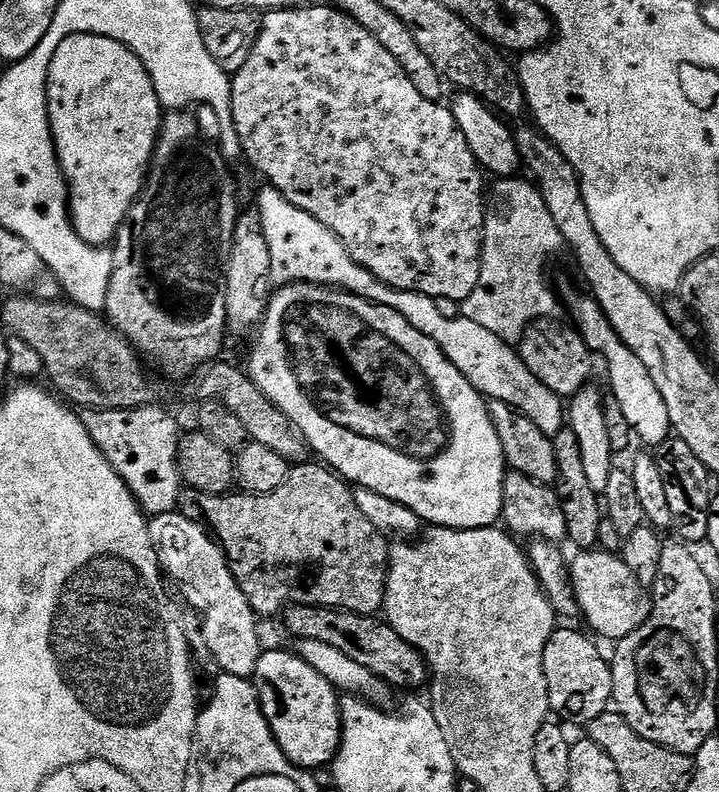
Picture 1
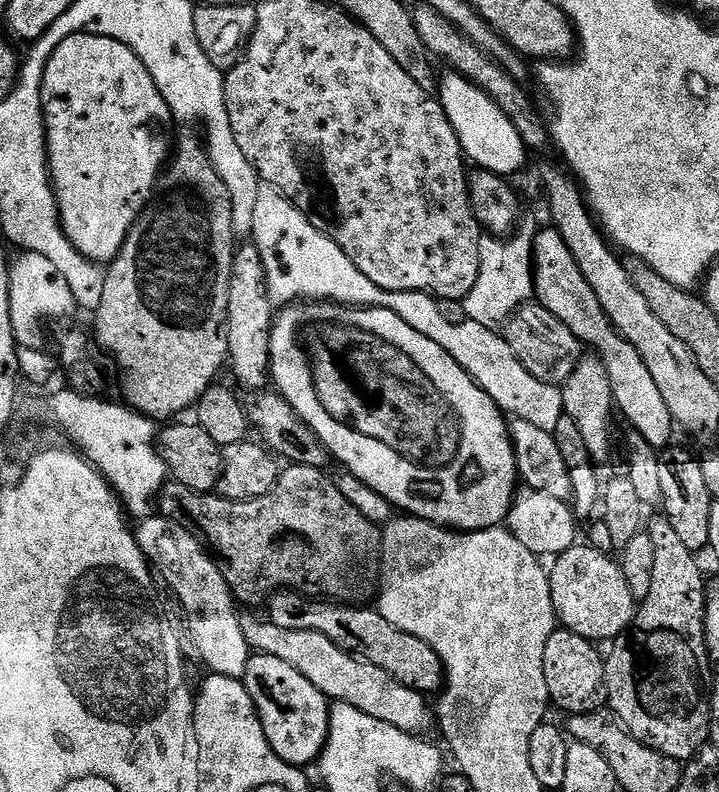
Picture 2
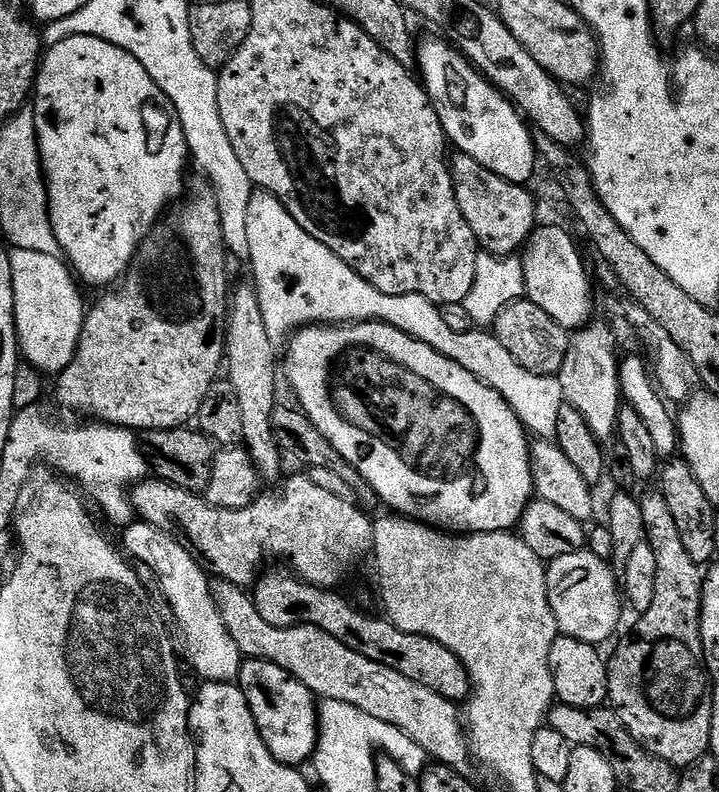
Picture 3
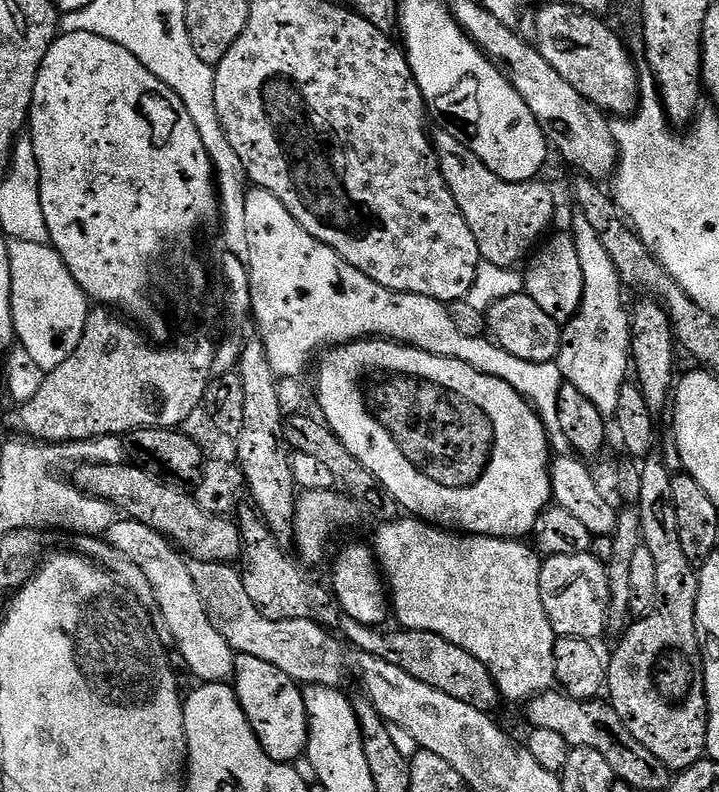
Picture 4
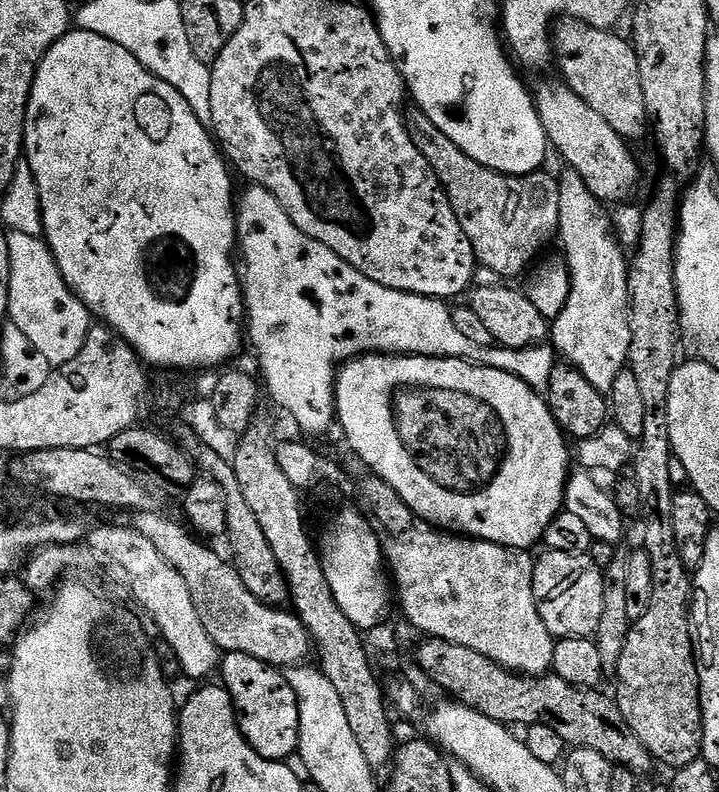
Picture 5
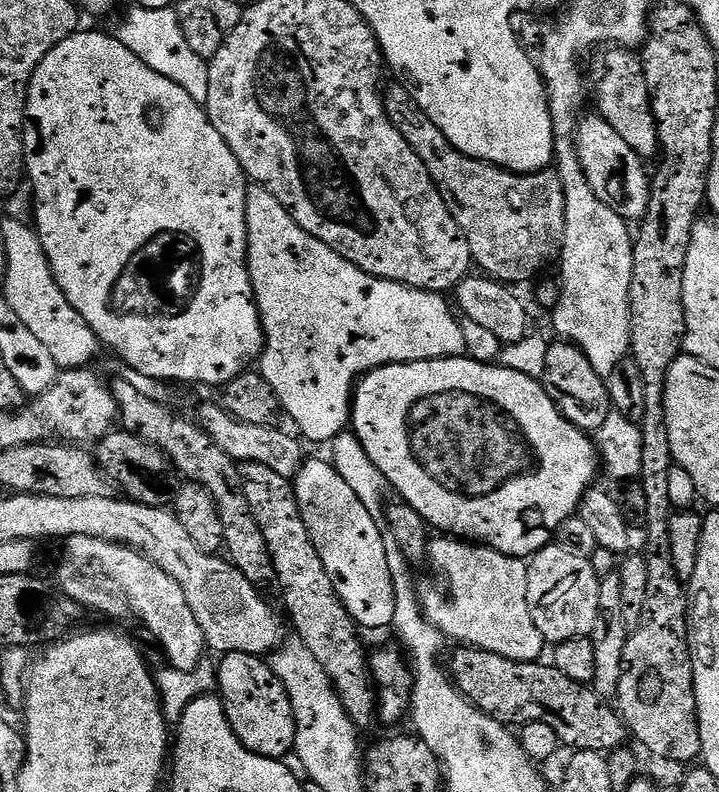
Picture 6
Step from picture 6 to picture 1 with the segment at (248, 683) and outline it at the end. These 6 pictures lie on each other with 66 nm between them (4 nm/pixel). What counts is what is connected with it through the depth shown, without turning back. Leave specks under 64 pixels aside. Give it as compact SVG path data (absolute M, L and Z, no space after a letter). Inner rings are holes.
M292 650L261 651L254 683L262 714L288 761L305 770L331 765L340 748L341 702L332 684Z

